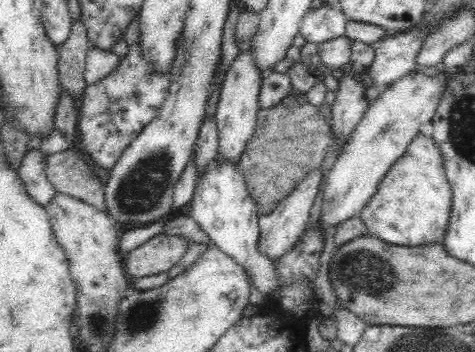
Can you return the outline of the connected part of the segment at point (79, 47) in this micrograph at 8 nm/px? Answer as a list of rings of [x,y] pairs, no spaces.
[[[78,16],[71,24],[68,38],[57,49],[59,82],[77,103],[87,86],[83,74],[89,43],[84,21]]]

